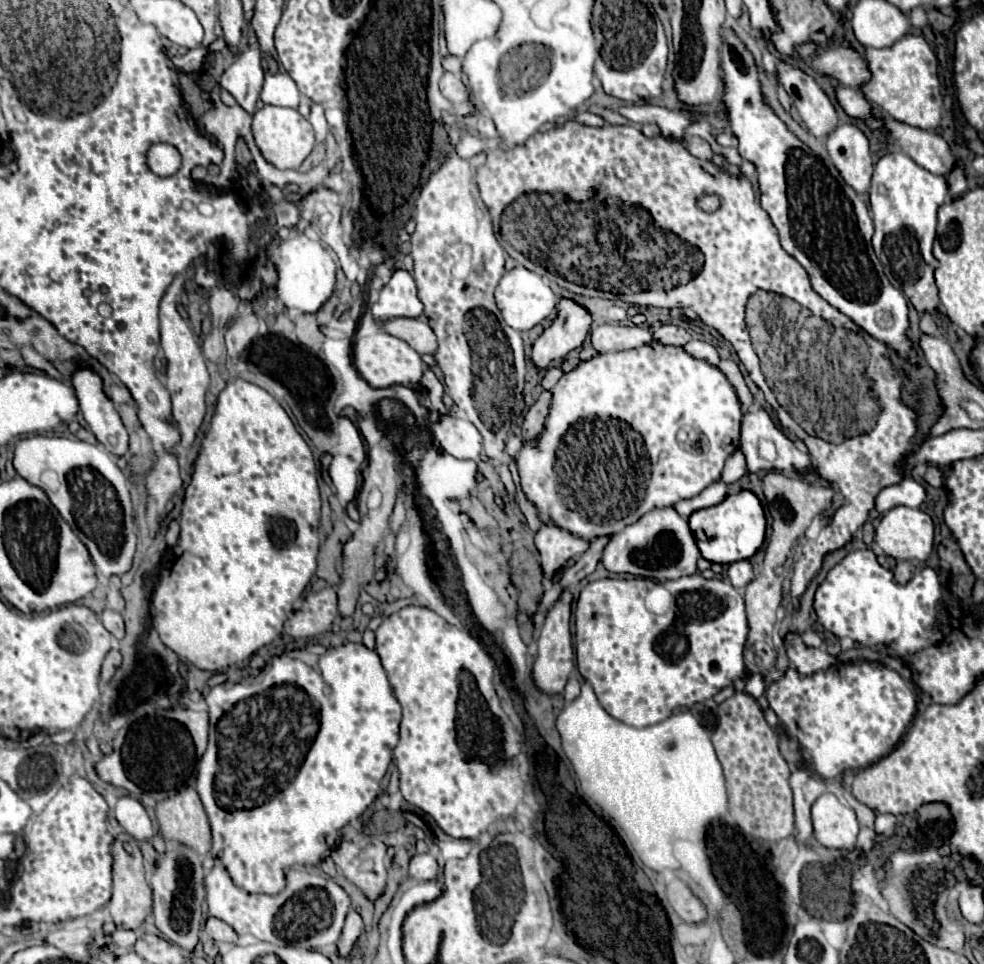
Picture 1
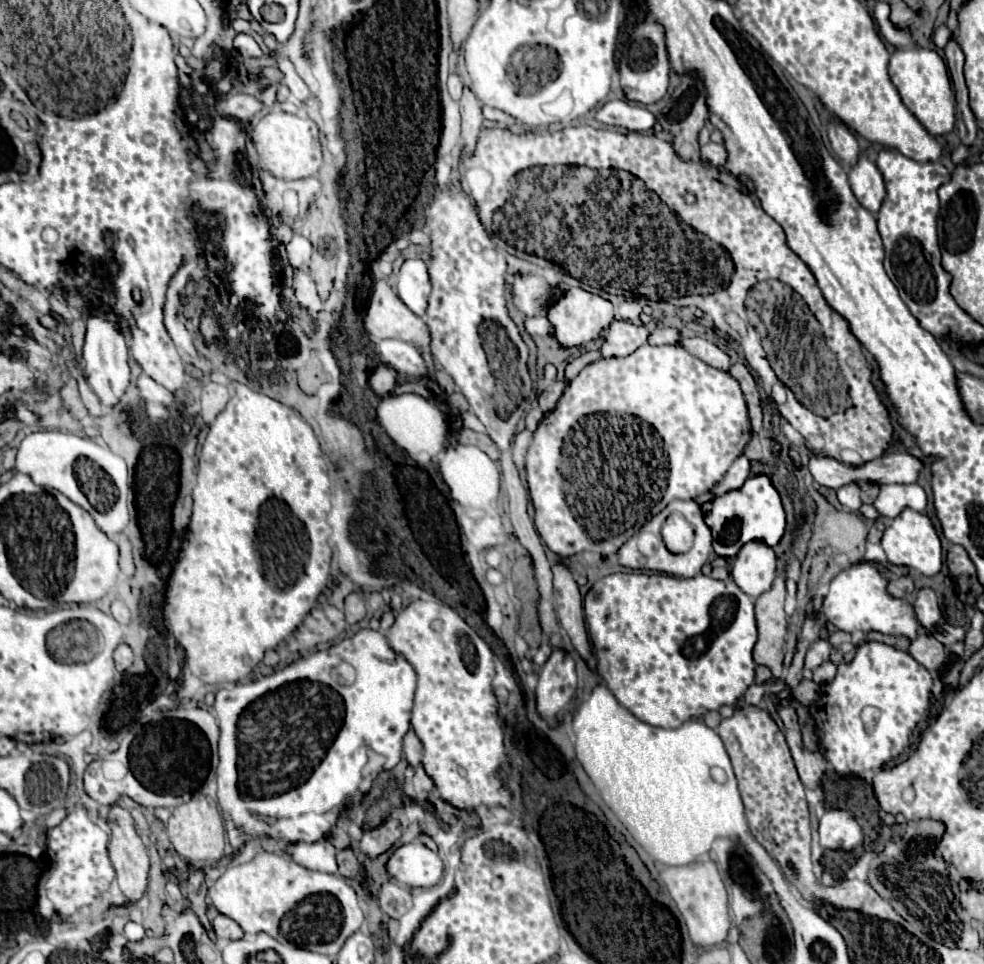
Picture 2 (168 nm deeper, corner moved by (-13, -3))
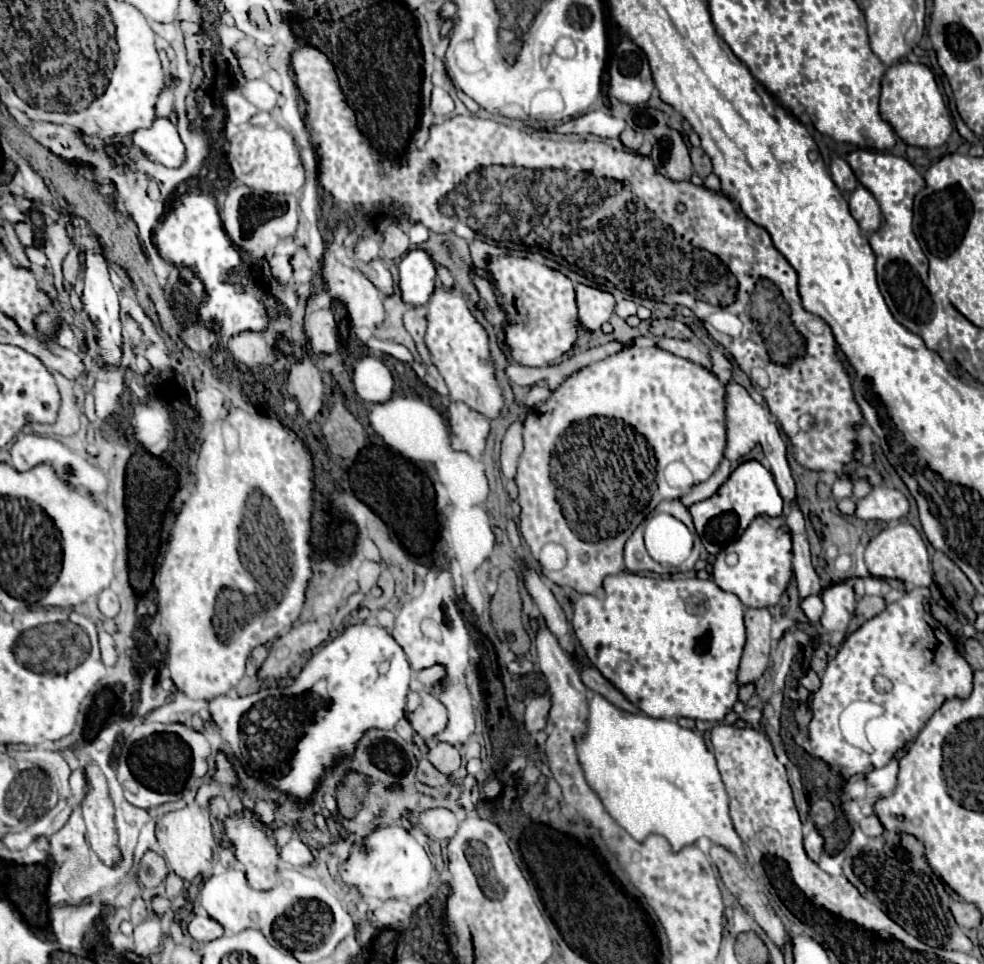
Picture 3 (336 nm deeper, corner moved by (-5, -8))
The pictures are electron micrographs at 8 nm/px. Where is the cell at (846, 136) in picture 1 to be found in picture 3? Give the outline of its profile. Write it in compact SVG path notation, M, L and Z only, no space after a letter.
M858 184L848 196L848 206L850 206L850 212L862 230L866 230L866 232L878 230L878 226L882 222L880 206L868 188Z

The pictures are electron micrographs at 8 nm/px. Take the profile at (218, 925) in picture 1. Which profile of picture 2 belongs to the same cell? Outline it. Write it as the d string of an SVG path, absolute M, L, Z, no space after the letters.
M216 915L212 921L212 927L214 927L216 937L220 937L220 939L242 939L242 935L244 935L240 925L226 915Z

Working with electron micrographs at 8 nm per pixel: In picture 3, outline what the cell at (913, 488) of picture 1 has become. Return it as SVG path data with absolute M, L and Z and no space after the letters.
M876 486L866 498L856 500L856 516L866 522L900 520L908 514L908 510L910 510L910 504L906 496L900 490L890 486Z

